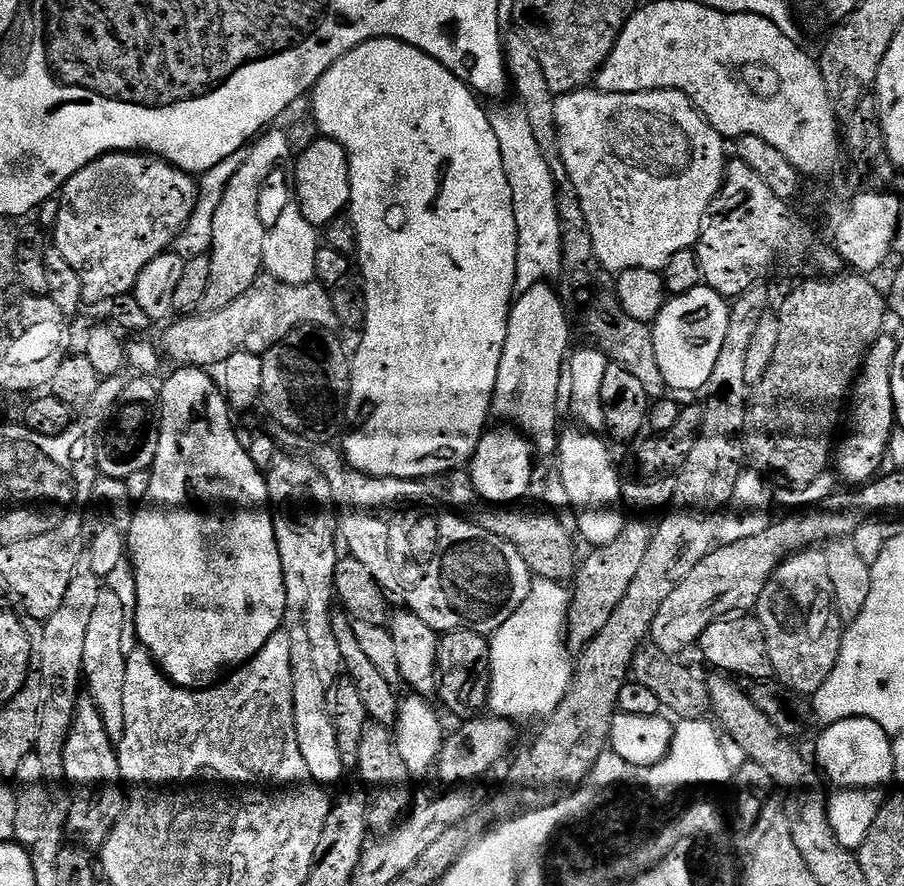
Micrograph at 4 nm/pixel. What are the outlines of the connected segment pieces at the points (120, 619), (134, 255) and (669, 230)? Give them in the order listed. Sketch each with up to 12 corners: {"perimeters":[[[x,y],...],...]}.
{"perimeters":[[[98,594],[87,627],[83,679],[119,742],[126,730],[121,649],[125,611]],[[109,152],[58,193],[54,246],[85,301],[129,295],[197,181]],[[673,88],[565,92],[606,271],[695,249],[725,137]]]}

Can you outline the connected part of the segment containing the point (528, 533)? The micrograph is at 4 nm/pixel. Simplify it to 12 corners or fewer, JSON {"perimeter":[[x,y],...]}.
{"perimeter":[[524,506],[471,513],[533,577],[571,581],[576,544],[559,515]]}

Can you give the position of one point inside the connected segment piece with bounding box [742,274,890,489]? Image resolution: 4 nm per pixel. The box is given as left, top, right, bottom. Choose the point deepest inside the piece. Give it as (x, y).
(827, 326)

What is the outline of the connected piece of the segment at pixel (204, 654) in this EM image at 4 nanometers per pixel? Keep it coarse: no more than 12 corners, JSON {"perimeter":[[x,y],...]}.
{"perimeter":[[205,369],[160,388],[137,638],[213,687],[281,631],[265,473]]}

